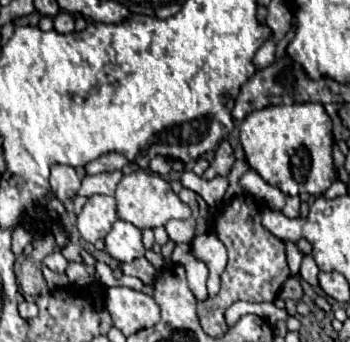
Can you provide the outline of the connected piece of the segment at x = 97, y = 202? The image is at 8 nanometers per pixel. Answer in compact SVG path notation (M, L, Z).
M90 196L78 214L80 236L92 244L104 240L116 218L116 200L112 196Z

